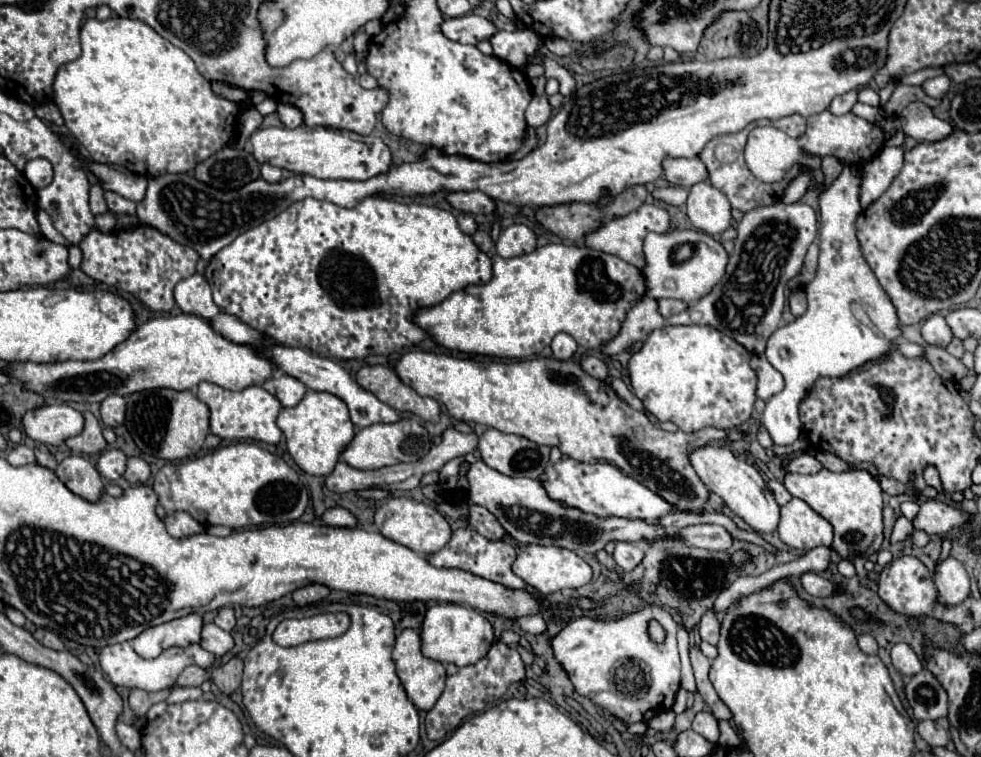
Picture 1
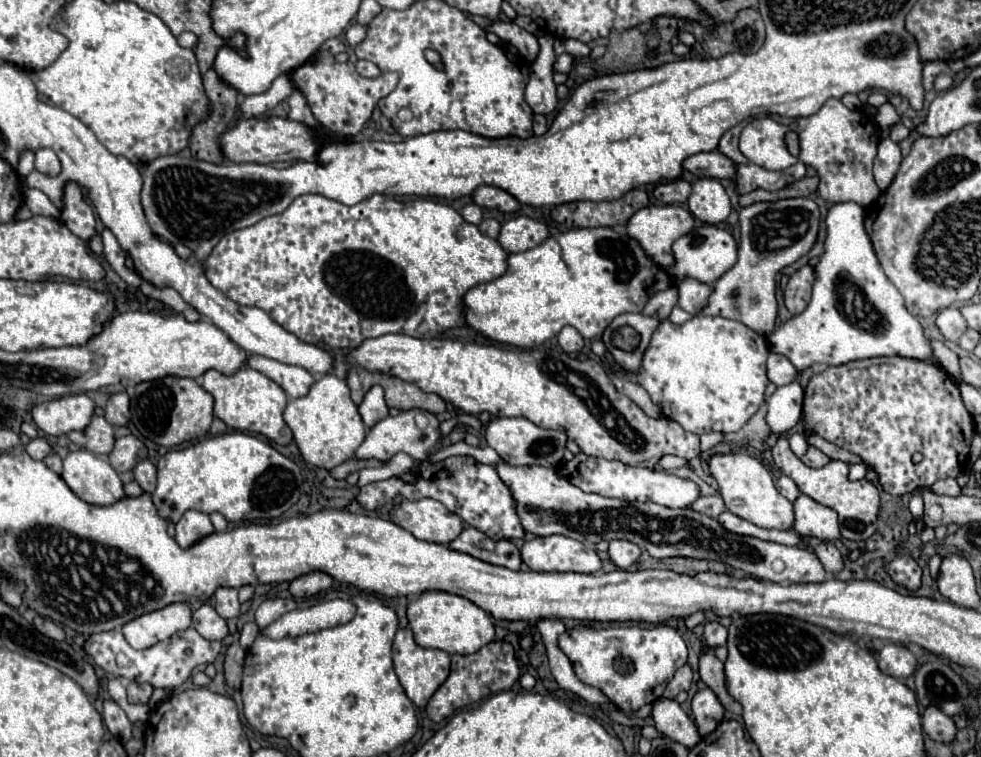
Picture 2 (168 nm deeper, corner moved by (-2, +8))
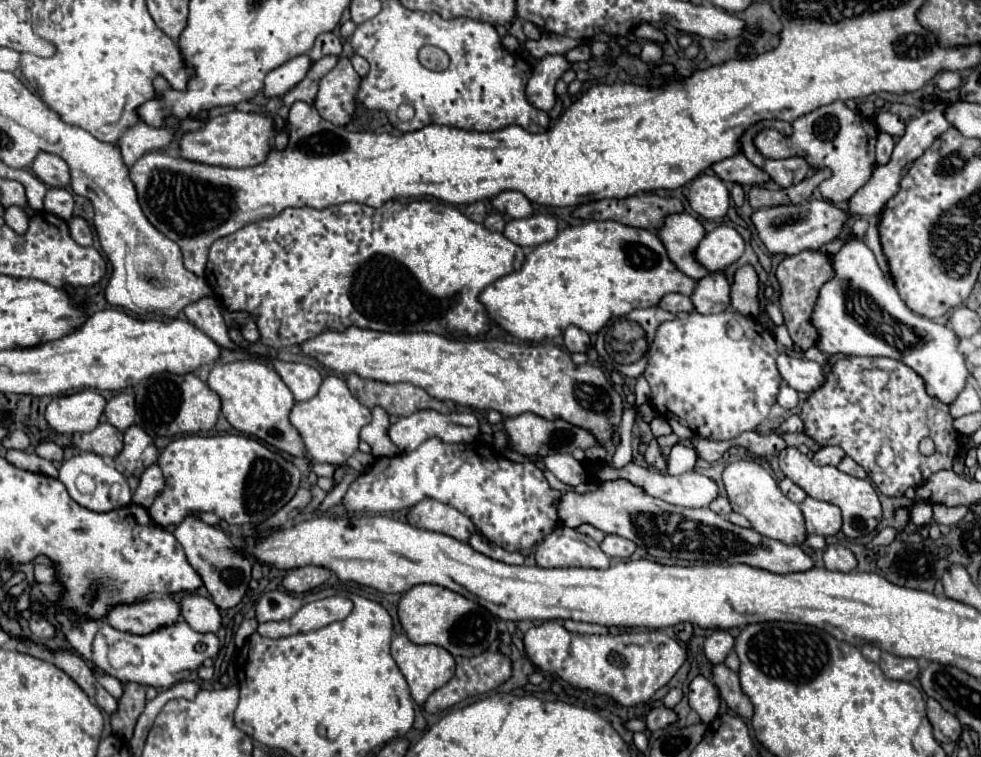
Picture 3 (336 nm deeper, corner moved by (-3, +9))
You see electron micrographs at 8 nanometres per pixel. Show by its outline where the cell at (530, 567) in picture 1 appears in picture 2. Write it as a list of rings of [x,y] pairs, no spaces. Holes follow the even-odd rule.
[[[565,535],[533,537],[525,541],[521,559],[533,571],[595,573],[601,569],[601,559],[595,549],[589,549],[581,541]]]

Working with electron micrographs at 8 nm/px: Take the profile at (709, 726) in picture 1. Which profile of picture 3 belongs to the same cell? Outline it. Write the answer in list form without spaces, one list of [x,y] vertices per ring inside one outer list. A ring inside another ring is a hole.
[[[696,676],[692,682],[690,682],[690,694],[688,694],[688,702],[690,702],[690,708],[698,712],[700,720],[704,724],[710,724],[716,714],[718,714],[718,708],[720,708],[720,696],[718,696],[718,690],[716,686],[706,680],[704,676]]]

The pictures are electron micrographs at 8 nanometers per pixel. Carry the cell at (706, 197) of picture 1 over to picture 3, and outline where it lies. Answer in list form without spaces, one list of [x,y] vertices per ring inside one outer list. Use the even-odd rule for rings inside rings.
[[[702,174],[690,184],[688,202],[696,214],[706,220],[726,216],[730,208],[730,192],[716,174]]]

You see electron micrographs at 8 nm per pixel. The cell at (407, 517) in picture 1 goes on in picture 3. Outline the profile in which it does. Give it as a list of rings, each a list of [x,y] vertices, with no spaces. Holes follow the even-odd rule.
[[[426,498],[426,500],[418,502],[414,508],[410,508],[408,522],[414,528],[440,532],[440,534],[452,536],[460,542],[468,540],[468,536],[476,530],[468,516],[464,516],[456,508],[442,504],[438,500],[432,500],[432,498]]]

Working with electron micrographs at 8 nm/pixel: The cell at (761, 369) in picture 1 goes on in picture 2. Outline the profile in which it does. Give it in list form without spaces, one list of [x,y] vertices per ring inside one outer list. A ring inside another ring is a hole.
[[[769,353],[767,375],[769,375],[769,381],[775,385],[789,385],[793,379],[799,377],[799,371],[795,369],[795,365],[785,355]]]

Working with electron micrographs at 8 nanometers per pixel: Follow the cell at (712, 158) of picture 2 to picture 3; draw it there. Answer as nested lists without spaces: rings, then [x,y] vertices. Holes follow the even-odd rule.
[[[740,152],[724,158],[716,164],[712,164],[712,172],[716,176],[720,176],[724,182],[734,182],[734,184],[742,184],[742,186],[752,186],[752,184],[762,184],[768,182],[768,174],[760,168],[756,168],[754,164],[750,164]]]

